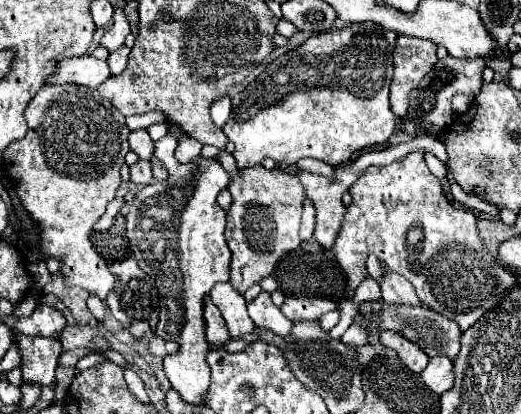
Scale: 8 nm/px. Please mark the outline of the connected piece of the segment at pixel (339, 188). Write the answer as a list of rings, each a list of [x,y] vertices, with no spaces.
[[[424,136],[424,138],[414,138],[410,142],[402,142],[402,144],[396,144],[396,146],[390,146],[386,148],[386,152],[364,152],[360,154],[354,162],[348,162],[344,166],[336,166],[334,168],[334,174],[332,178],[326,178],[326,176],[320,176],[320,174],[312,174],[312,172],[298,172],[298,180],[302,182],[304,186],[304,194],[306,198],[314,204],[316,208],[316,230],[314,230],[314,238],[318,240],[318,244],[322,248],[332,248],[334,240],[336,240],[336,234],[340,230],[340,222],[342,222],[342,216],[344,216],[344,204],[342,204],[342,194],[360,178],[360,174],[368,168],[368,166],[386,166],[386,164],[392,164],[396,160],[402,160],[406,158],[410,152],[416,152],[416,150],[422,150],[422,152],[432,152],[438,160],[446,162],[448,160],[448,154],[446,154],[446,148],[442,144],[438,144],[438,140],[434,136]]]

